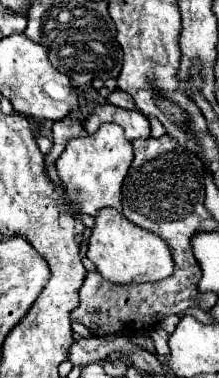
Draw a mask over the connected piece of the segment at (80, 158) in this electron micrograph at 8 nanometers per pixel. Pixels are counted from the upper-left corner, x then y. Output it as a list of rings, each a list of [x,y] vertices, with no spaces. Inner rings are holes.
[[[103,123],[97,133],[87,137],[75,137],[65,145],[57,159],[57,173],[67,189],[67,201],[79,213],[97,215],[103,207],[121,211],[121,185],[133,159],[131,143],[123,135],[123,127],[115,123]]]

